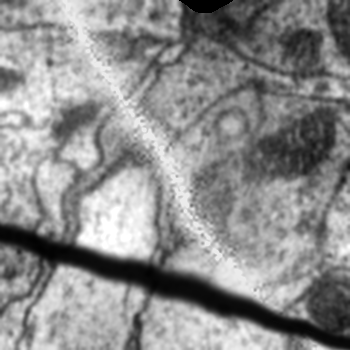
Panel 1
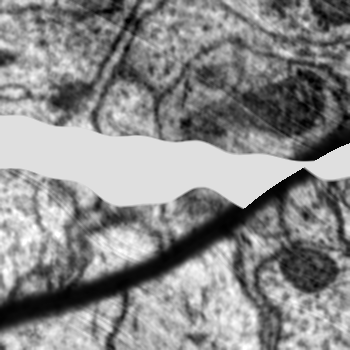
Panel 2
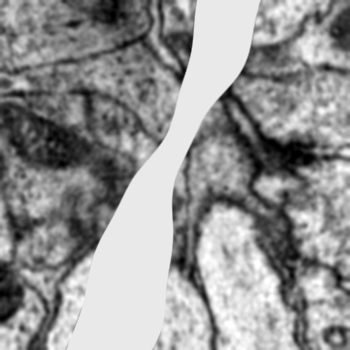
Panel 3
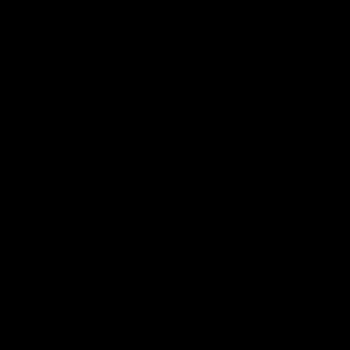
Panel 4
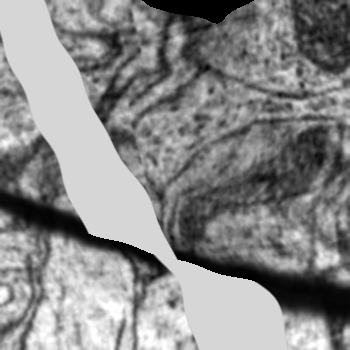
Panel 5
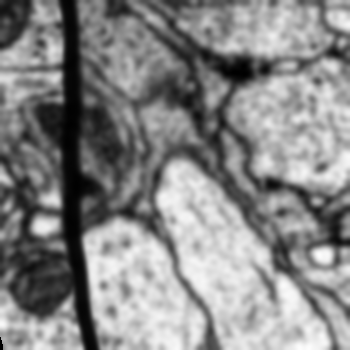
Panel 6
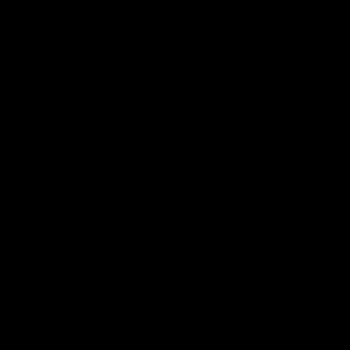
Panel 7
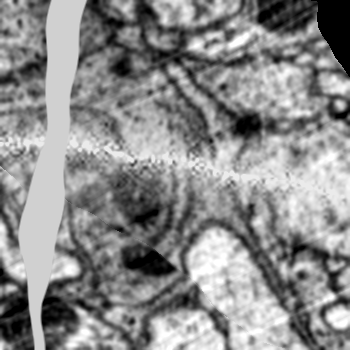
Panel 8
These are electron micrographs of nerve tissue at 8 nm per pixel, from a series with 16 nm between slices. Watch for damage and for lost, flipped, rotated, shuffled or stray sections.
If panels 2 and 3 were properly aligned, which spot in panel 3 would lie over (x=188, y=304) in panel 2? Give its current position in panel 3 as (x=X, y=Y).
(x=171, y=345)

